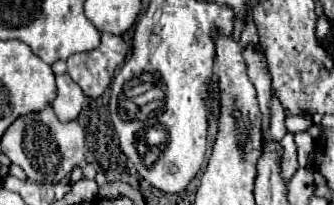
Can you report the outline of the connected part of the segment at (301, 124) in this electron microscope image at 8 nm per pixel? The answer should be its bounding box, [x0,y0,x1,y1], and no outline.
[285,117,313,133]

